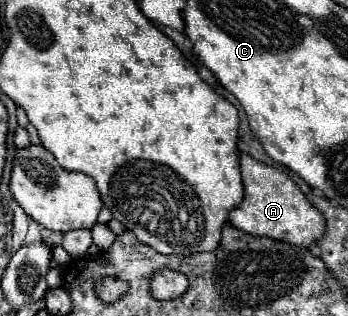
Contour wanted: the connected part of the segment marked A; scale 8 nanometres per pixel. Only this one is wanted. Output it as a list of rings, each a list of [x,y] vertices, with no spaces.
[[[240,153],[240,171],[244,197],[242,203],[228,213],[228,221],[234,227],[250,235],[266,235],[302,247],[312,245],[318,239],[318,235],[322,235],[322,213],[310,205],[310,201],[304,197],[298,185],[284,171],[264,165],[246,153]]]

